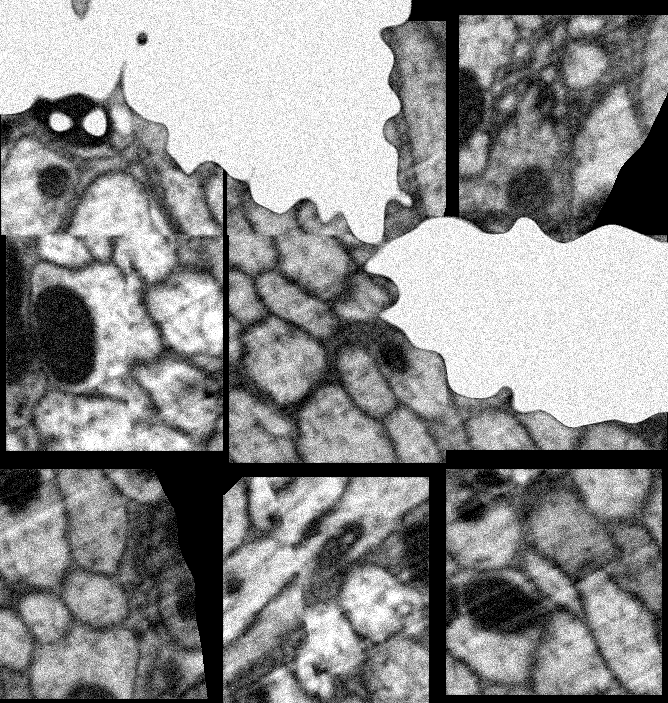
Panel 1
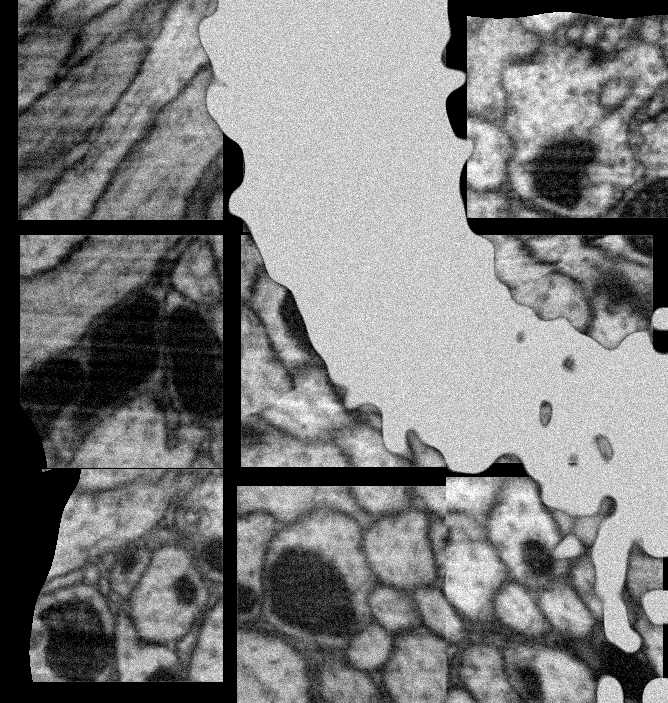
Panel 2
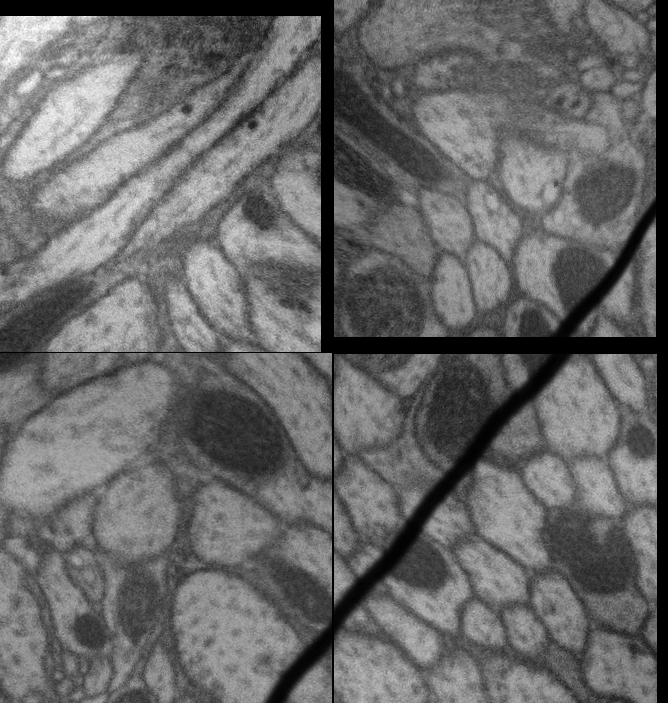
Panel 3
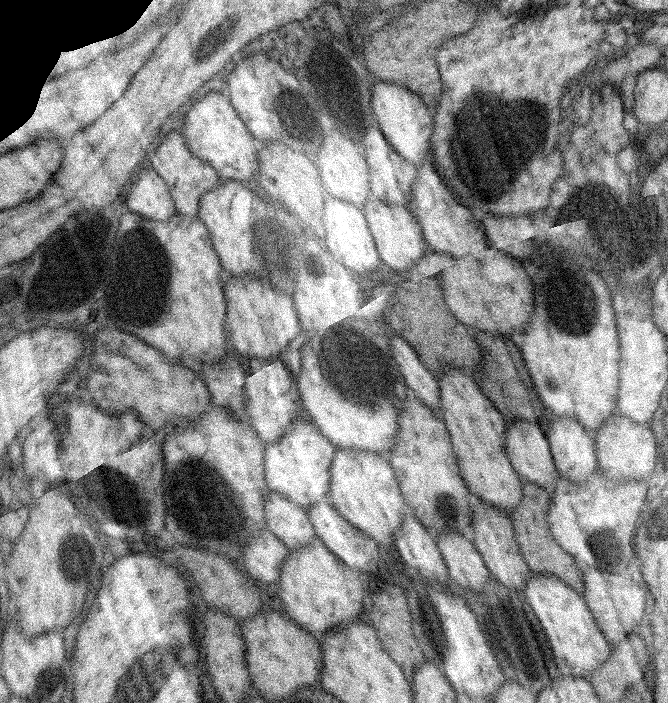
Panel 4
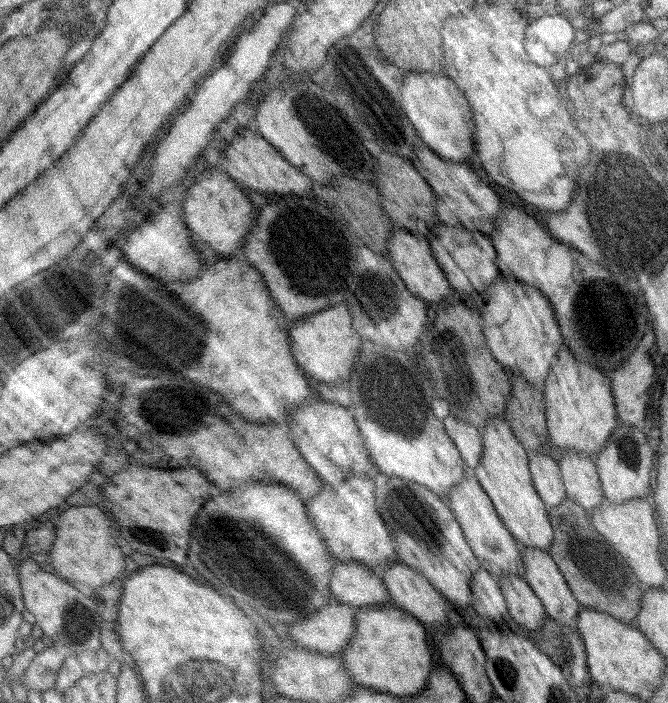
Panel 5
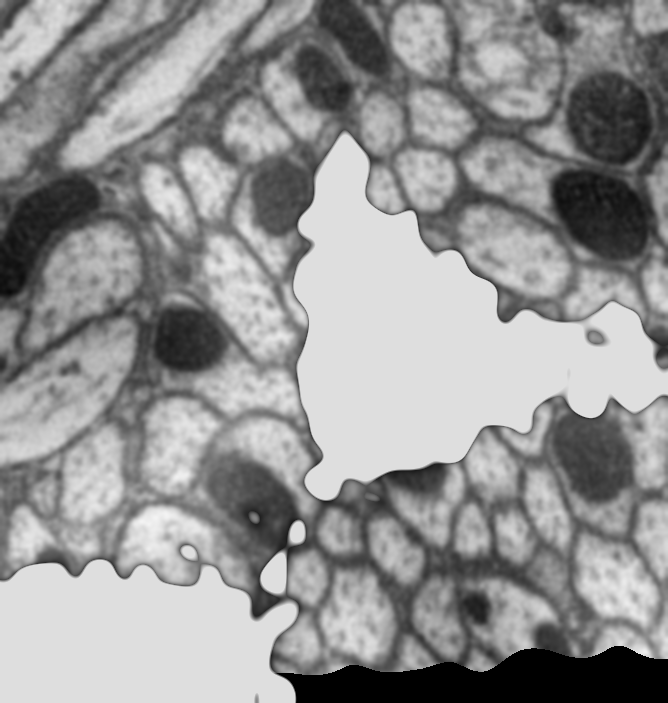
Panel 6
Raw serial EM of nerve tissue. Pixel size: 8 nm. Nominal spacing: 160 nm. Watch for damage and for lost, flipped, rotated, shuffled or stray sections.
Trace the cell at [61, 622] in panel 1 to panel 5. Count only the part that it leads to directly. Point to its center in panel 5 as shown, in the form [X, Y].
[580, 479]

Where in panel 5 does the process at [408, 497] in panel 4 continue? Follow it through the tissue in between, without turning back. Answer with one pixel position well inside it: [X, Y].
[493, 545]

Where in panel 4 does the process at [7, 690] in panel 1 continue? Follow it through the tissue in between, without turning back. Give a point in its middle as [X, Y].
[542, 553]

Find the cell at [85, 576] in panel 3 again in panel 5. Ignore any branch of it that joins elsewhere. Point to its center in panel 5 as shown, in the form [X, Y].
[39, 541]

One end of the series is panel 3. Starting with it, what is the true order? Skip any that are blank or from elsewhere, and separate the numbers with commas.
3, 6, 5, 2, 4, 1

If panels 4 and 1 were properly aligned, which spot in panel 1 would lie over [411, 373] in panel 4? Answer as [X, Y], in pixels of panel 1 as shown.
[573, 612]

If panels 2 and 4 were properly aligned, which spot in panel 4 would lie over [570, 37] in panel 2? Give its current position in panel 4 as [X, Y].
[512, 12]

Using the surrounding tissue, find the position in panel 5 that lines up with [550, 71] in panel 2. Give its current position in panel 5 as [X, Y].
[481, 16]

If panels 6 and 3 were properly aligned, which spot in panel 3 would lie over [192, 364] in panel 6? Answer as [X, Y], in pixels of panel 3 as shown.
[226, 444]

